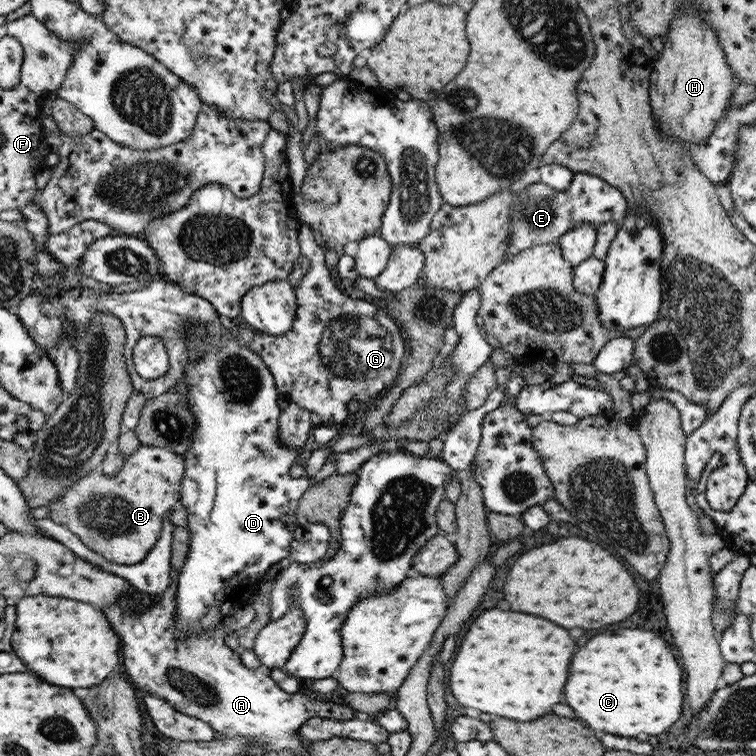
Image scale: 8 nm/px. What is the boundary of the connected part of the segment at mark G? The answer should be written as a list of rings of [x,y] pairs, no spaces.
[[[304,224],[300,230],[299,237],[301,243],[301,254],[310,258],[310,269],[308,269],[308,273],[302,277],[302,281],[298,281],[298,285],[296,285],[297,318],[294,319],[294,326],[290,331],[282,335],[272,335],[272,333],[255,330],[254,336],[252,340],[248,342],[248,345],[250,345],[252,352],[256,352],[258,355],[262,356],[262,360],[264,360],[266,365],[268,365],[270,371],[274,373],[274,380],[277,381],[278,388],[281,389],[284,394],[287,394],[288,402],[296,403],[302,407],[306,407],[306,410],[311,413],[314,412],[314,414],[318,414],[324,424],[351,421],[348,415],[348,409],[346,409],[349,402],[352,402],[352,400],[357,400],[359,404],[365,401],[370,402],[374,397],[378,397],[384,389],[390,387],[390,385],[394,385],[394,379],[398,378],[398,369],[400,369],[400,363],[402,363],[404,352],[406,352],[406,342],[404,342],[401,331],[396,322],[394,322],[386,312],[380,308],[377,309],[372,303],[367,303],[361,299],[353,300],[350,298],[348,288],[339,286],[339,284],[331,278],[330,271],[324,262],[326,250],[316,243],[312,228]]]

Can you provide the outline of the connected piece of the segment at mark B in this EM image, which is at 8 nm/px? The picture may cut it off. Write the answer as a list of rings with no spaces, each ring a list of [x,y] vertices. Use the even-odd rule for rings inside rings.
[[[141,444],[125,460],[118,475],[106,475],[101,468],[96,468],[50,501],[47,504],[49,521],[68,528],[88,548],[108,561],[138,564],[159,540],[164,514],[179,505],[185,464],[182,455]]]

